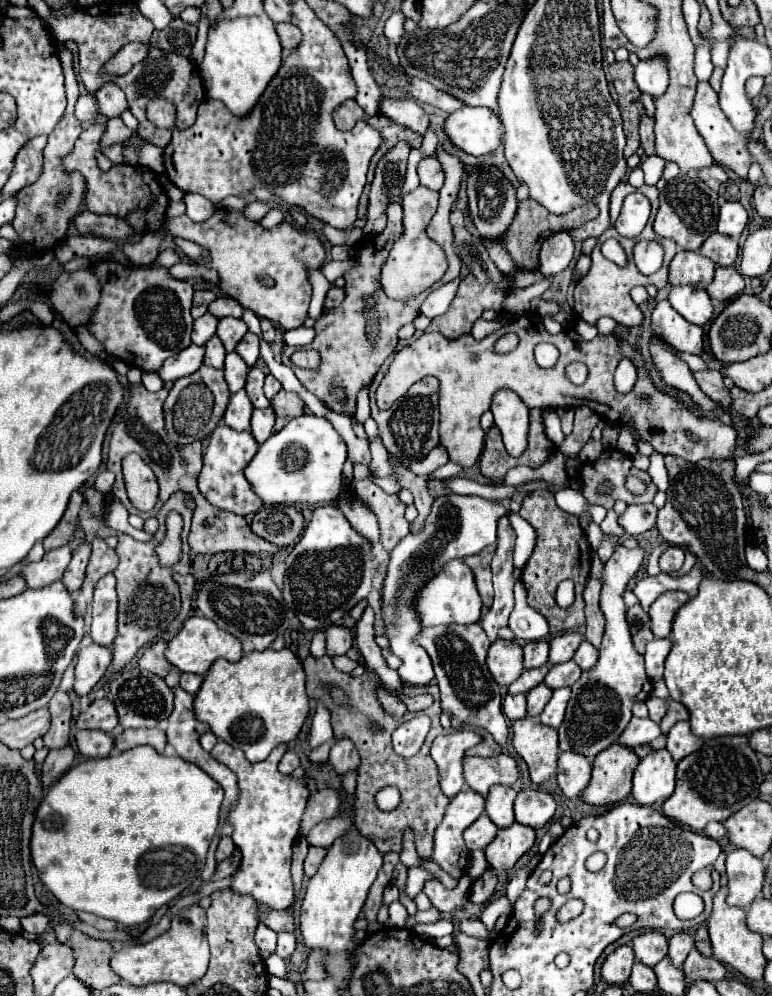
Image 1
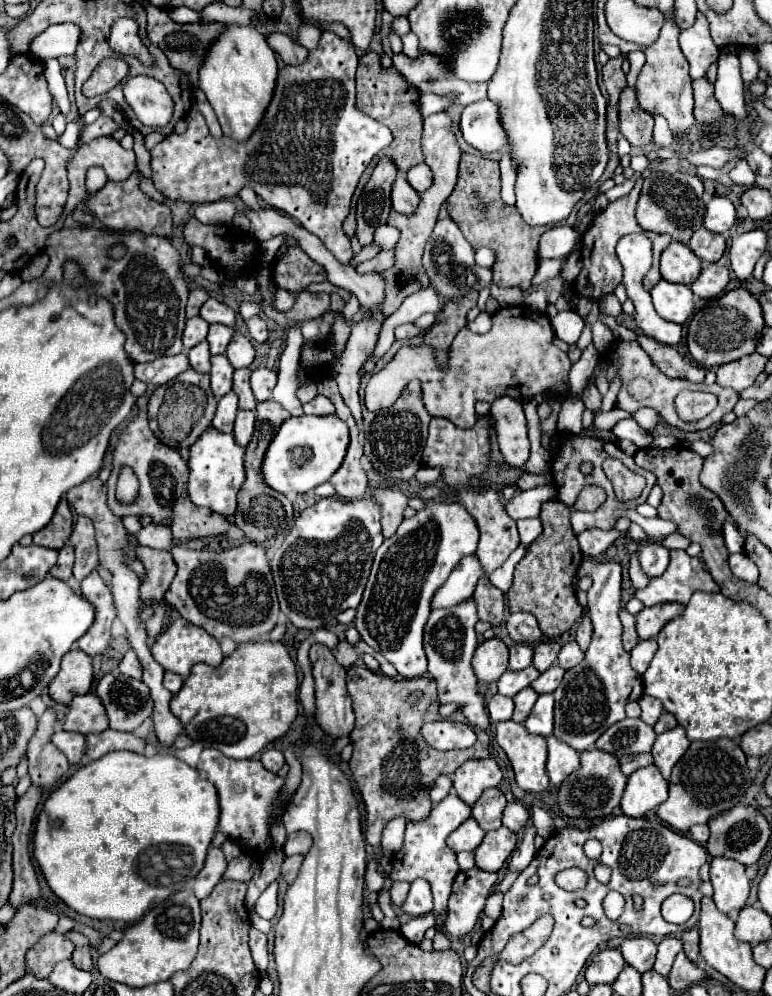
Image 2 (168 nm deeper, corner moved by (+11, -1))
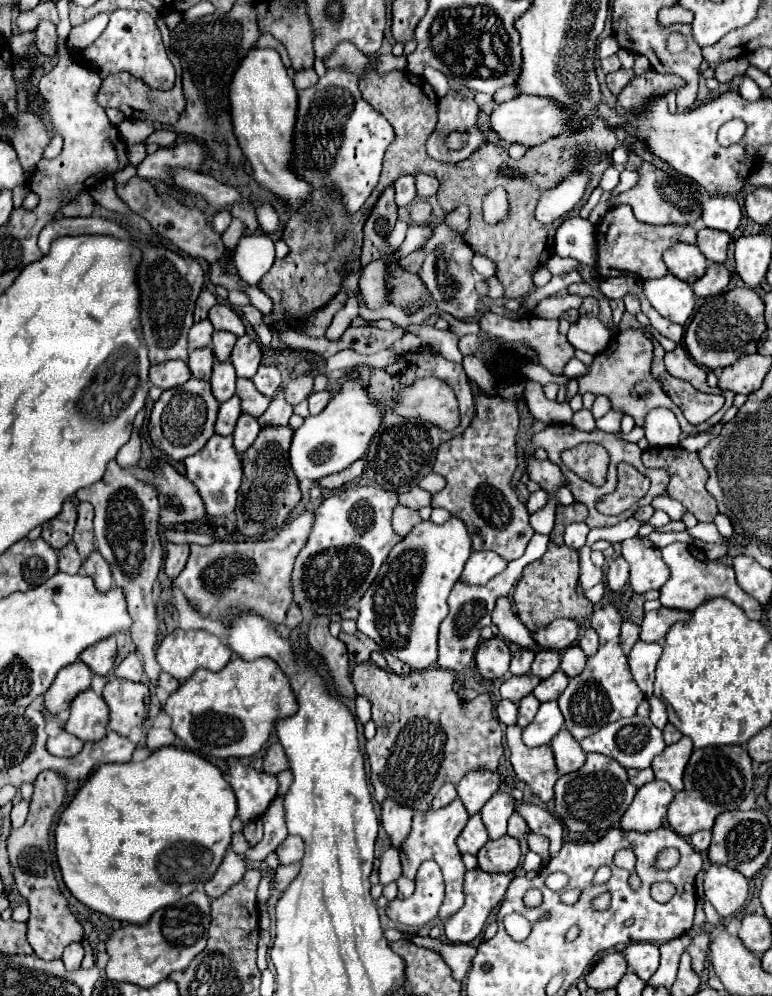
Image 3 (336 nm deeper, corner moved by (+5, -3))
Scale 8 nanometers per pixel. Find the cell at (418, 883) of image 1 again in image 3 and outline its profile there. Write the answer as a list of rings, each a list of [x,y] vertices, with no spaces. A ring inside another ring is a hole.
[[[458,797],[440,811],[434,811],[434,809],[416,811],[414,819],[412,819],[410,835],[400,845],[400,859],[402,859],[402,875],[404,877],[414,880],[420,863],[426,861],[426,859],[434,859],[440,865],[440,869],[444,873],[444,881],[446,881],[446,897],[444,897],[446,901],[442,903],[438,913],[438,919],[442,923],[464,905],[462,883],[464,883],[466,869],[464,869],[464,863],[462,863],[462,855],[456,847],[456,837],[464,829],[466,821],[468,821],[468,813],[466,813],[466,809],[464,809],[464,805]]]

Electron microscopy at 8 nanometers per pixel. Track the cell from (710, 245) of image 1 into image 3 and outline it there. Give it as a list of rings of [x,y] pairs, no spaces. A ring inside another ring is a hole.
[[[702,227],[698,229],[698,249],[702,251],[702,255],[712,261],[712,263],[724,263],[726,261],[726,249],[730,243],[730,235],[718,229],[708,229]]]

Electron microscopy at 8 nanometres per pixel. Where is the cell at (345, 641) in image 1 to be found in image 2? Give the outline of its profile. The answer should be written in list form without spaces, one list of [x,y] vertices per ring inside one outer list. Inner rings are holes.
[[[312,645],[310,661],[312,661],[312,669],[314,669],[312,671],[314,683],[316,683],[316,723],[332,739],[350,735],[350,731],[354,727],[354,713],[352,713],[350,695],[346,691],[346,669],[340,663],[336,663],[332,651],[326,645]]]

